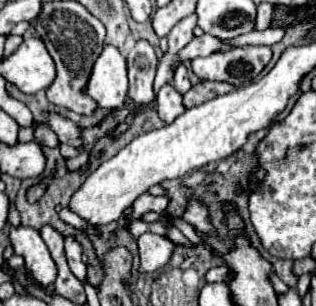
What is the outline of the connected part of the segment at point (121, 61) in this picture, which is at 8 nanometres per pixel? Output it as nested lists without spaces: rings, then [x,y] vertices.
[[[105,45],[89,77],[87,95],[103,109],[121,109],[127,99],[127,63],[117,47]]]

